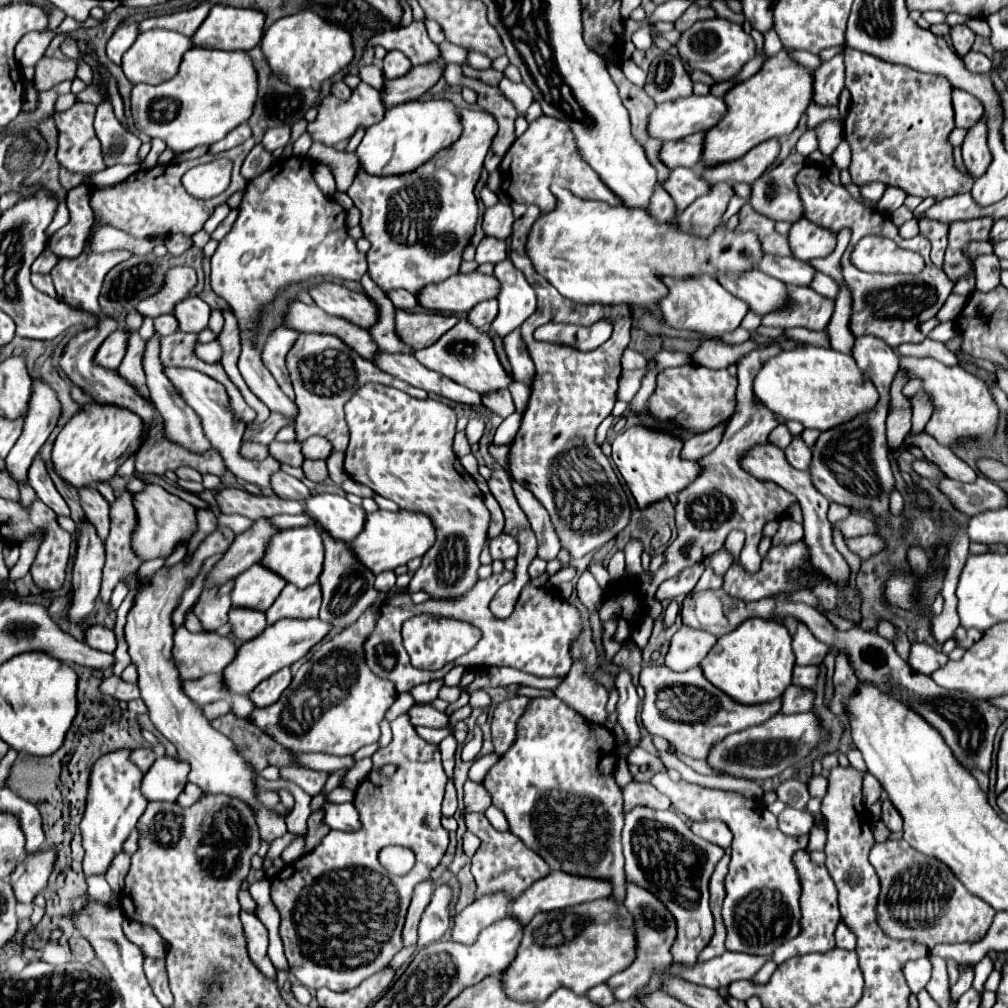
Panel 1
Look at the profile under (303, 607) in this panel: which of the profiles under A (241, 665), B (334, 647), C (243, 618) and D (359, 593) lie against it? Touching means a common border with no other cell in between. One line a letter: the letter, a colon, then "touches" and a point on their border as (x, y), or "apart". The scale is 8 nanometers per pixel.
A: touches (292, 618)
B: apart
C: touches (265, 618)
D: touches (321, 598)

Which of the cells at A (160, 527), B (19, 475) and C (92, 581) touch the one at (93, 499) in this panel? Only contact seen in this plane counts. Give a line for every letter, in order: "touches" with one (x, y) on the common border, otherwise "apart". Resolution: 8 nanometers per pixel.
A: apart
B: apart
C: touches (93, 527)

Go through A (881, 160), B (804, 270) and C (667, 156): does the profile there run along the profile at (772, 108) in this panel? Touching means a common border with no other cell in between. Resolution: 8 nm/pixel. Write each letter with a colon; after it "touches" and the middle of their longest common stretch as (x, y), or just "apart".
A: apart
B: apart
C: touches (701, 150)

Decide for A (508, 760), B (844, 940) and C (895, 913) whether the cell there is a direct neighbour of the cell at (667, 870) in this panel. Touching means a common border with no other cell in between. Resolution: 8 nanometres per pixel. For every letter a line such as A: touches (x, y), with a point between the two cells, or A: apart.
A: touches (621, 846)
B: apart
C: apart

